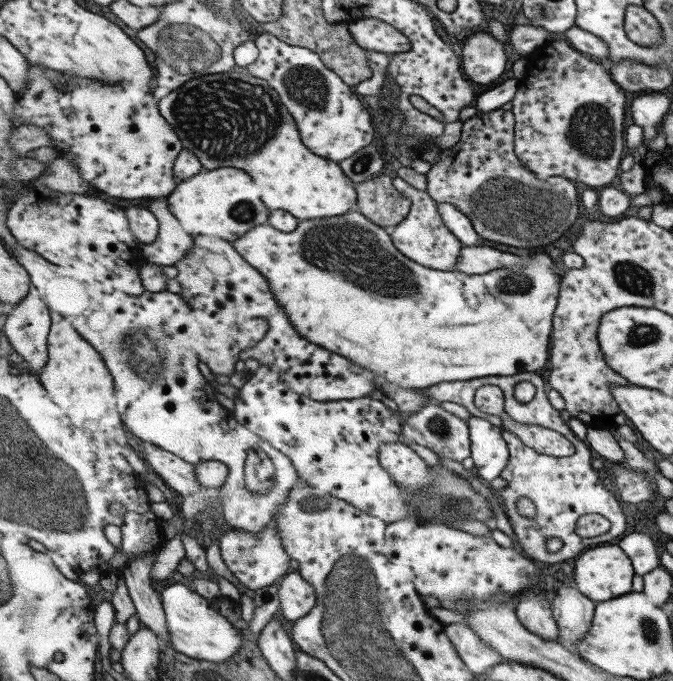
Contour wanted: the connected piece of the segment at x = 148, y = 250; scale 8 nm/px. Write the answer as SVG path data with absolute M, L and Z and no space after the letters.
M167 198L149 200L148 208L156 214L160 232L154 243L137 241L137 249L148 263L175 266L192 249L194 238L178 222Z

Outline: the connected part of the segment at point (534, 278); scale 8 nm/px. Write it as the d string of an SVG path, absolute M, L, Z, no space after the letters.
M349 211L341 216L332 216L302 220L294 231L286 233L277 230L271 224L259 225L249 230L243 237L236 240L233 246L241 256L254 266L268 280L270 289L279 305L288 314L292 325L298 333L311 342L337 352L341 356L352 360L355 364L376 372L378 376L384 376L388 382L398 384L403 388L415 388L424 390L439 385L440 382L468 381L474 378L488 376L504 377L521 374L521 372L533 372L543 368L549 362L549 346L552 346L551 332L553 332L553 316L557 310L559 290L561 290L561 278L557 276L555 268L558 263L553 262L551 256L542 253L534 253L522 257L526 265L511 265L510 267L492 270L487 274L465 274L461 271L435 270L412 258L405 256L395 245L390 229L380 227L371 222L361 211Z

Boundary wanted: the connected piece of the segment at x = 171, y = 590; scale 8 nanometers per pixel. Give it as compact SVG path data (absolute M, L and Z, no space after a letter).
M171 582L159 588L160 597L166 610L171 644L175 651L194 659L211 662L230 661L243 648L243 635L231 620L225 618L211 601L189 590L181 582Z

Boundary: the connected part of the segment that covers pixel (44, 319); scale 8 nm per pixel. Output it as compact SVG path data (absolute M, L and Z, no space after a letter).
M35 286L7 314L4 332L12 348L23 356L35 374L49 362L48 336L51 327L52 315Z

